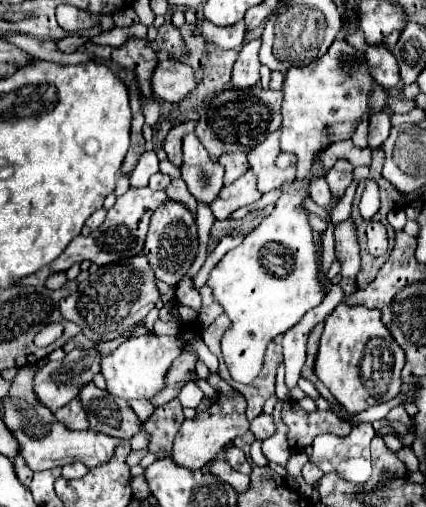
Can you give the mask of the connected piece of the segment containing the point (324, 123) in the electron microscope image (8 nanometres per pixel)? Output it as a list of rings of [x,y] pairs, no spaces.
[[[335,39],[321,59],[315,59],[305,67],[293,67],[285,73],[281,149],[297,155],[297,161],[301,161],[301,172],[296,172],[297,179],[309,175],[313,155],[325,145],[329,131],[333,133],[333,141],[351,139],[361,117],[371,113],[367,99],[375,85],[377,83],[365,69],[365,57],[341,39]]]

